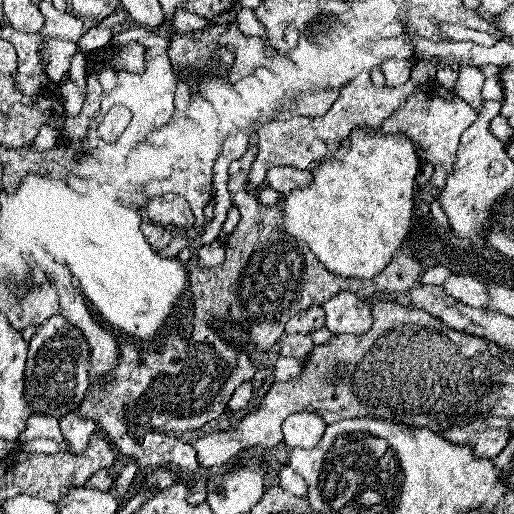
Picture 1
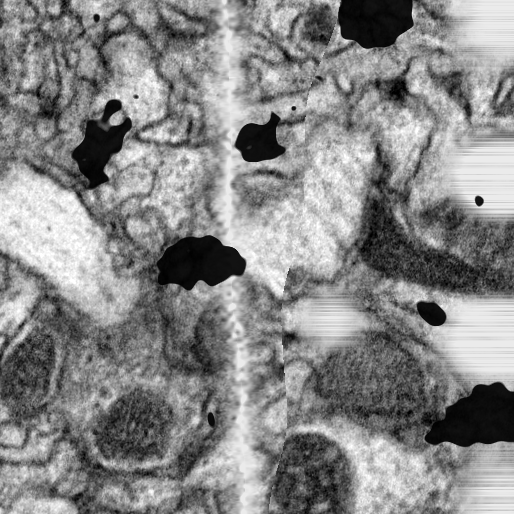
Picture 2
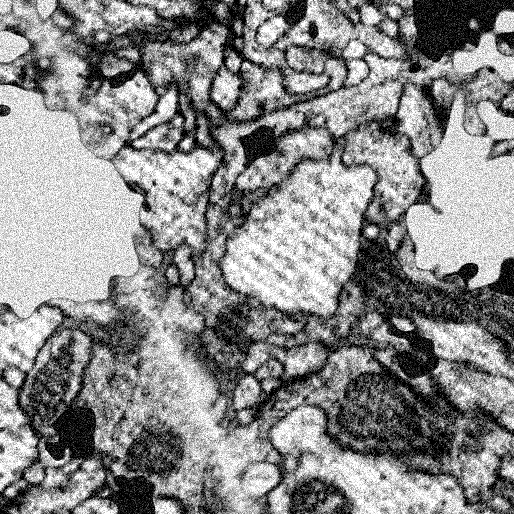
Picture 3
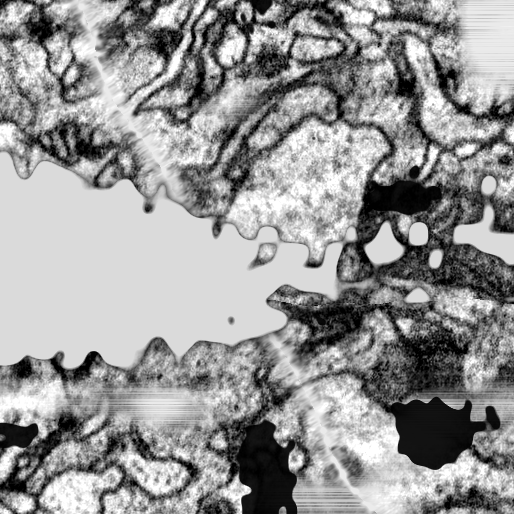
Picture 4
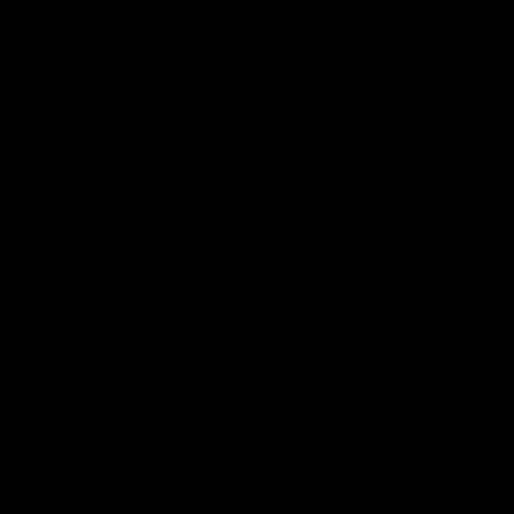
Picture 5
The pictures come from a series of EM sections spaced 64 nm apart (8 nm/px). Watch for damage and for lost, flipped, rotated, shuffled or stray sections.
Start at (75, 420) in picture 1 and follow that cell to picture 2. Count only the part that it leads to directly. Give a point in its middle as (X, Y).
(39, 448)

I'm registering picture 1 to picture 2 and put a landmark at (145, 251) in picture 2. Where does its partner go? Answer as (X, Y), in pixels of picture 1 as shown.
(170, 238)

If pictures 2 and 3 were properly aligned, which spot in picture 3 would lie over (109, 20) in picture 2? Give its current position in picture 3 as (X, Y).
(97, 31)

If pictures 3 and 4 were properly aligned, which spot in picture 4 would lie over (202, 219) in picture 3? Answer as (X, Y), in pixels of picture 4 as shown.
(210, 180)

